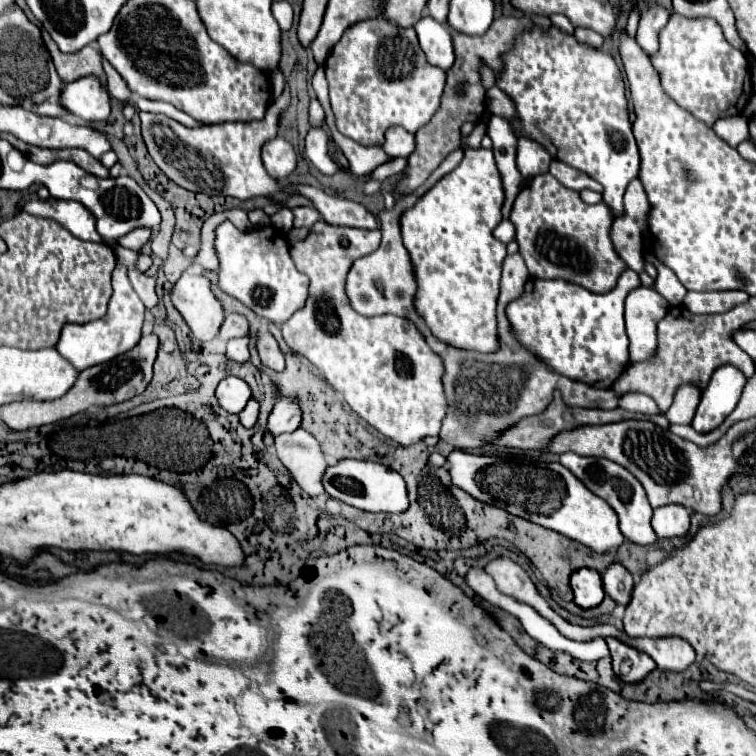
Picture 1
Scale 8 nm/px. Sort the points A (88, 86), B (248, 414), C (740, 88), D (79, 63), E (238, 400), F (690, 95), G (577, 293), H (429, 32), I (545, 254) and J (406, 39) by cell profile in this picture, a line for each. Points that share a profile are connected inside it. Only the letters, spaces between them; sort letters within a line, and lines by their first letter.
A
B
C F
D
E
G
H
I
J

